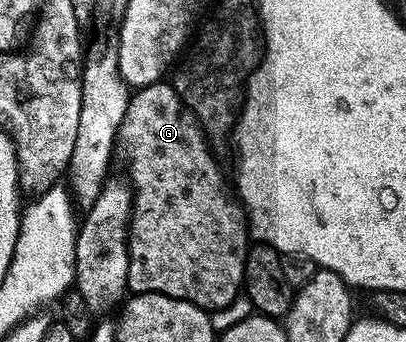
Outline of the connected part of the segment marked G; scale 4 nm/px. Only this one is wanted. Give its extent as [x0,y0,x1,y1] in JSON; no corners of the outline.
[117,81,248,312]

